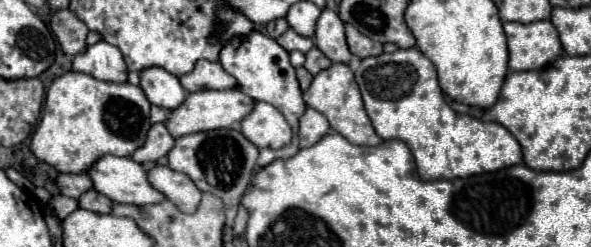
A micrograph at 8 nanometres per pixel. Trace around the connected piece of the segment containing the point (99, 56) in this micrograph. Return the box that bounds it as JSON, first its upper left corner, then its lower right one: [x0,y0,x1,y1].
[72,41,128,83]

